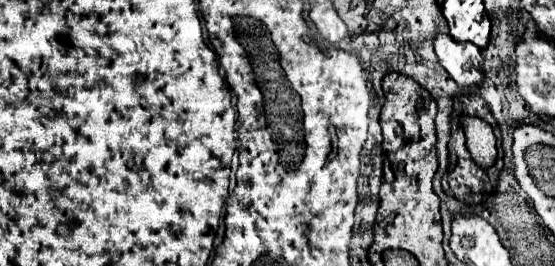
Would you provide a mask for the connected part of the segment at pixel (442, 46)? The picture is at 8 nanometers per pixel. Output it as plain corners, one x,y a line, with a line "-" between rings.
437,34
435,54
437,54
441,66
459,84
461,94
465,94
465,90
469,90
469,88
479,88
481,86
485,76
483,76
483,56
481,56
481,50
477,46
473,46
471,42
455,42
449,34

